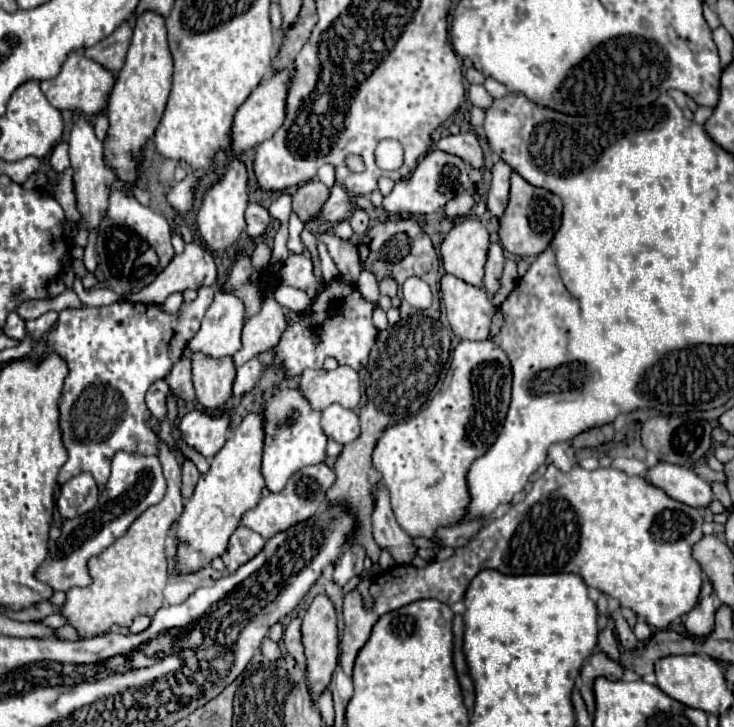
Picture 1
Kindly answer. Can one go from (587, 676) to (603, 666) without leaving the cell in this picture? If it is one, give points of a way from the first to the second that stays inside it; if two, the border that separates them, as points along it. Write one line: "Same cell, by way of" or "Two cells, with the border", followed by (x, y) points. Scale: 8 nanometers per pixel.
Same cell, by way of (595, 673)

